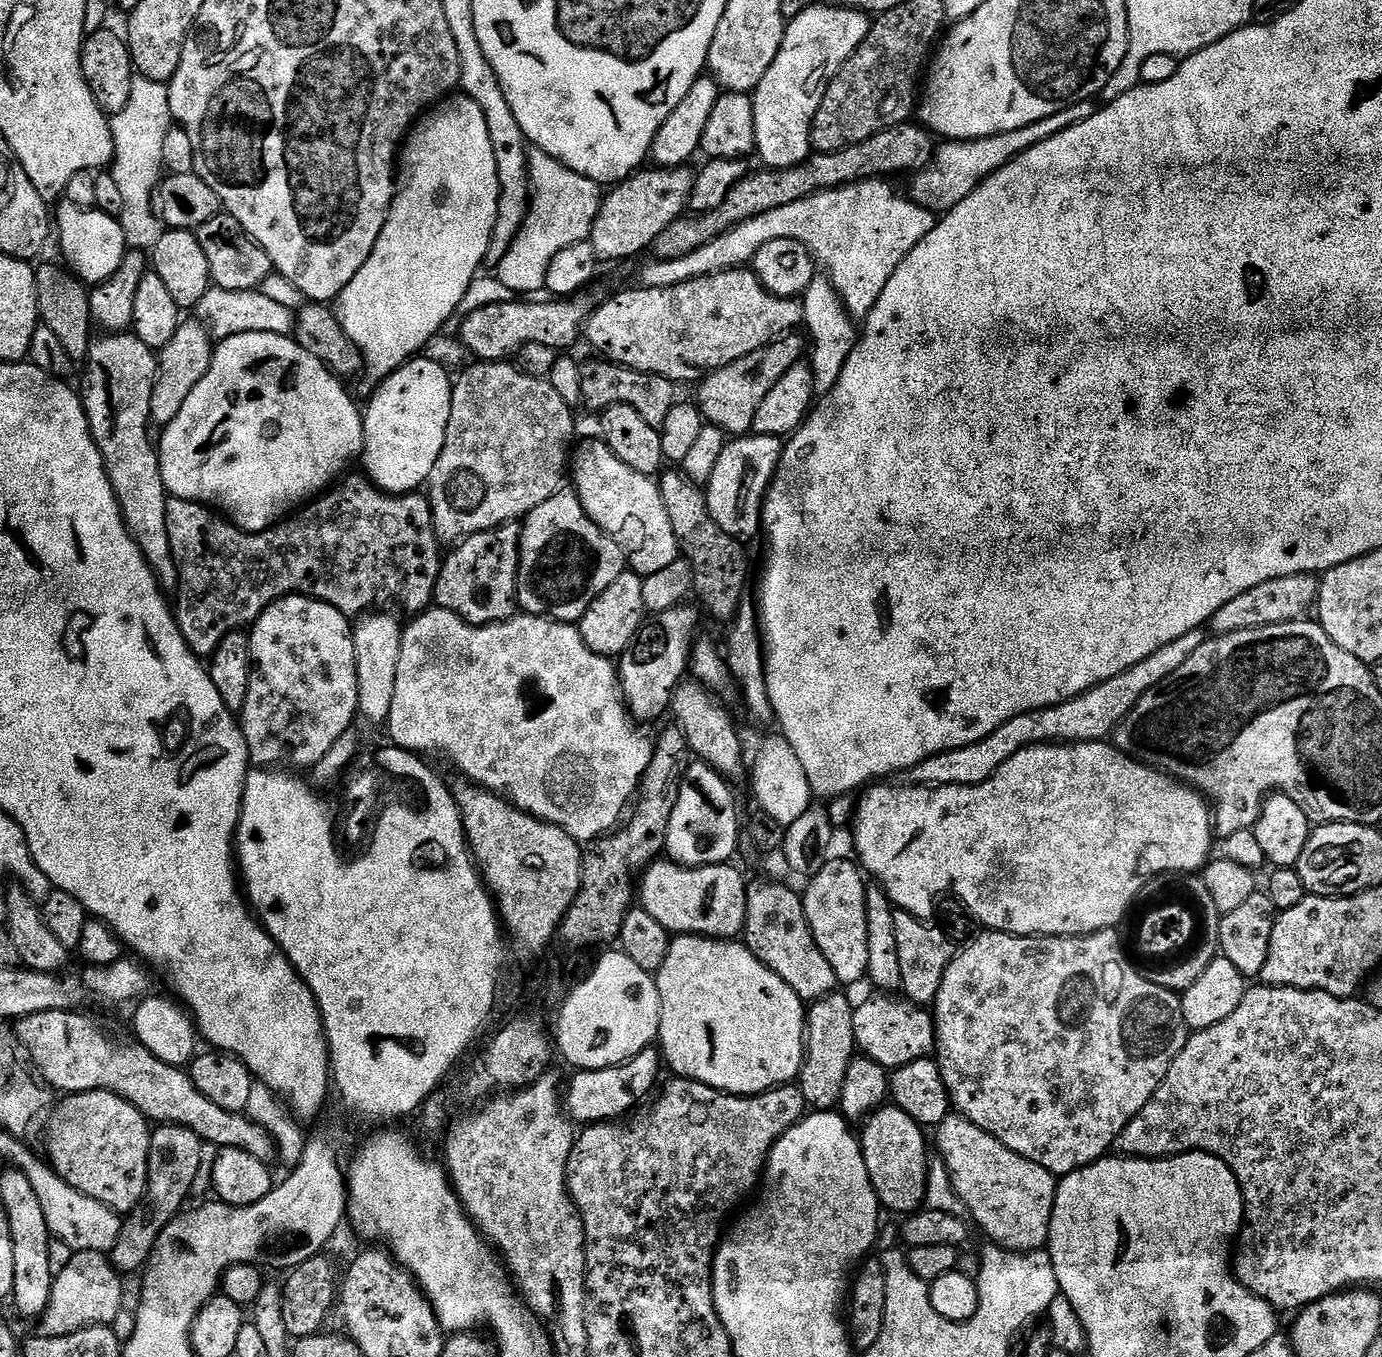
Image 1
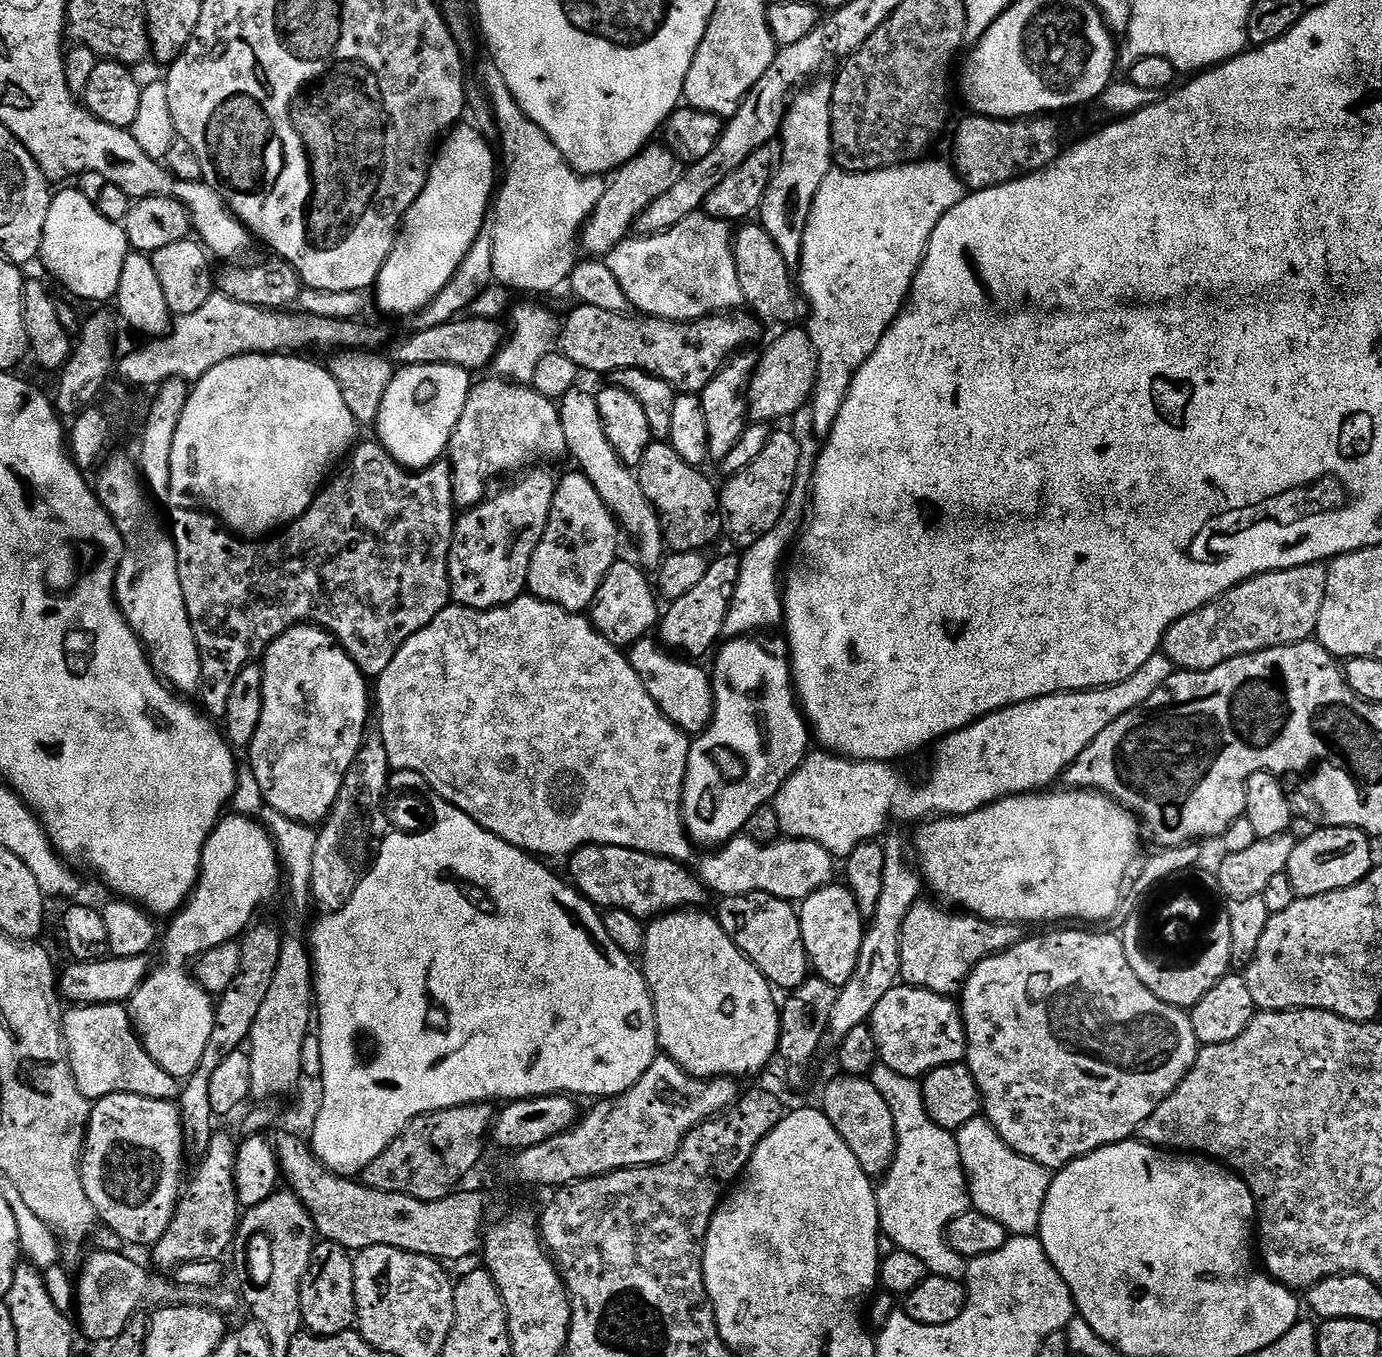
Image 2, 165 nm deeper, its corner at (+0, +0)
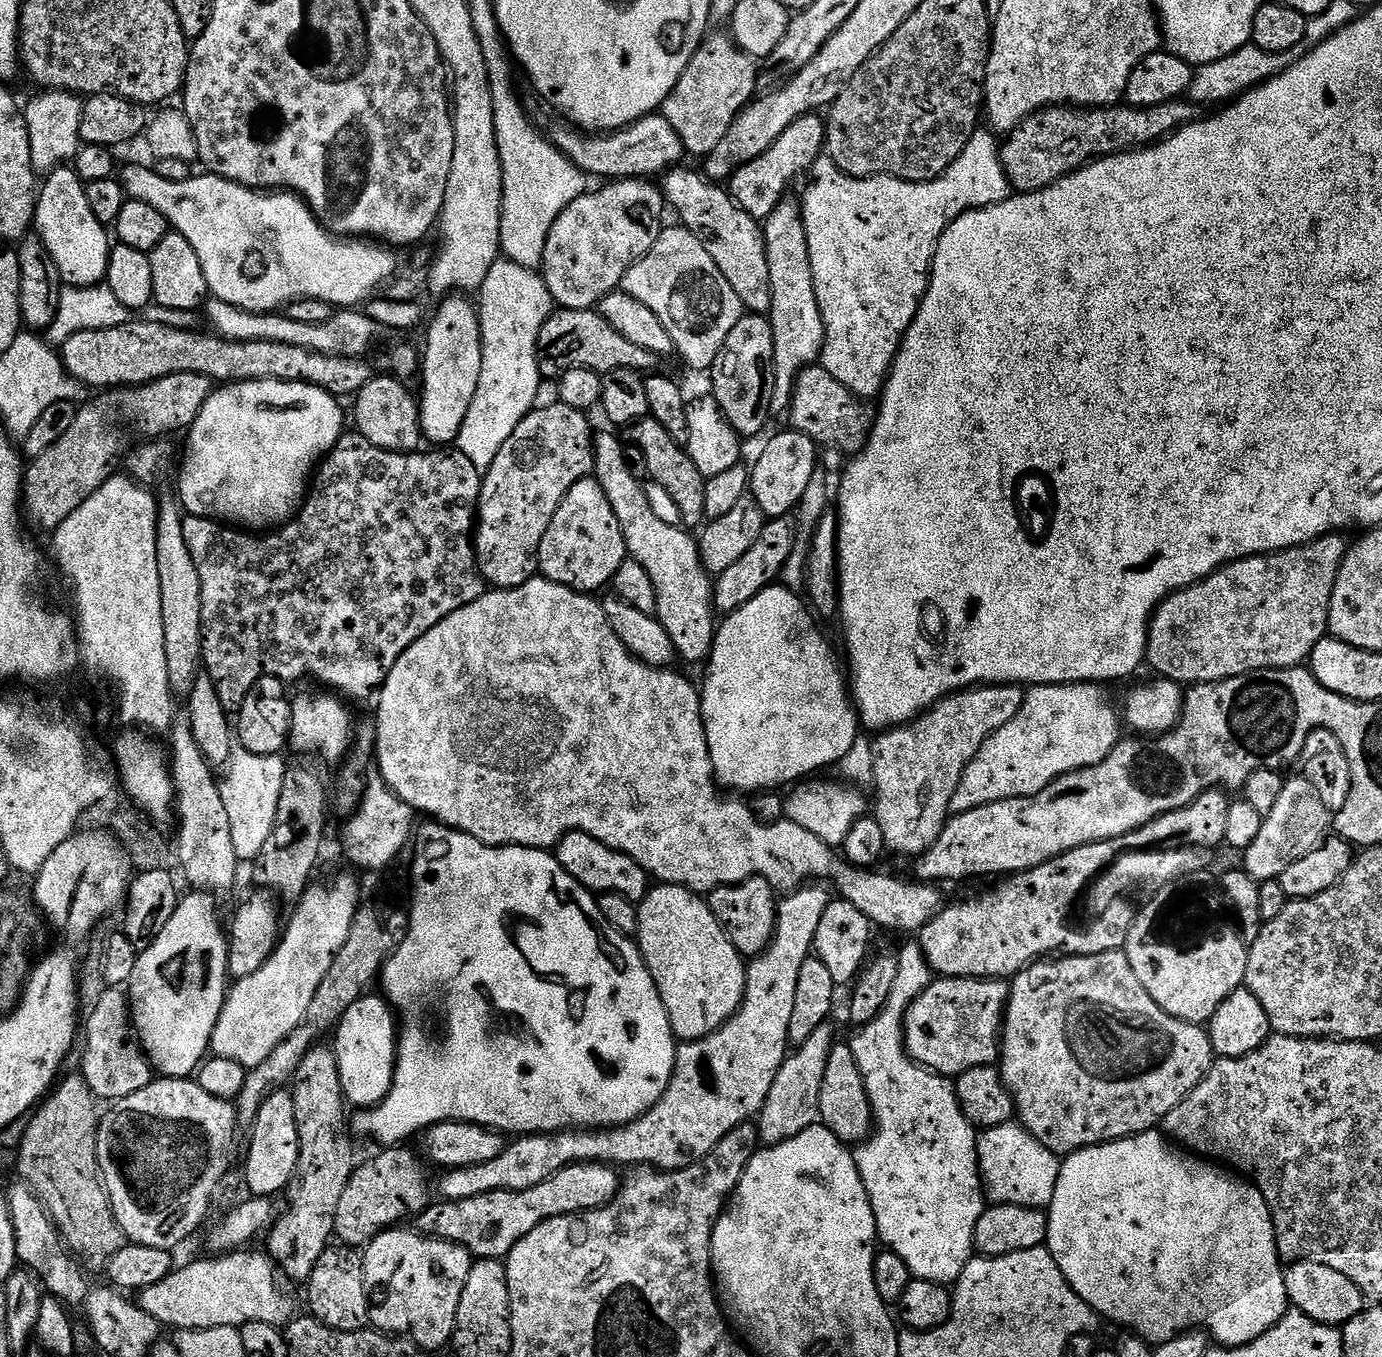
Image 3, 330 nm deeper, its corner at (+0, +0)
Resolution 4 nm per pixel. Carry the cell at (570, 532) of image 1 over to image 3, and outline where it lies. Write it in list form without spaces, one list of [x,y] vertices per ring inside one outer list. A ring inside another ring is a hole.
[[[594,478],[574,482],[562,498],[550,526],[540,543],[538,572],[543,579],[573,588],[576,592],[596,594],[599,588],[607,589],[618,566],[629,559],[628,547],[614,518],[610,498]]]

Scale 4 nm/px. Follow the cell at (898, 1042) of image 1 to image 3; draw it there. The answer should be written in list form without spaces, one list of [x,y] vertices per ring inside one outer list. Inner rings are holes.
[[[953,976],[933,979],[930,987],[922,990],[922,994],[918,994],[918,998],[912,1000],[912,1004],[904,1016],[904,1047],[908,1049],[909,1056],[923,1068],[928,1068],[940,1076],[949,1078],[961,1076],[966,1070],[974,1070],[974,1066],[995,1065],[1000,1059],[1000,1038],[1004,1027],[1004,1010],[1008,1006],[1009,987],[1008,980],[975,980],[974,978],[954,978]]]

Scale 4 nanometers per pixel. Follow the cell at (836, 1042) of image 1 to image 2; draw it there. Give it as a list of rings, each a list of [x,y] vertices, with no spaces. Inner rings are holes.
[[[813,975],[802,982],[802,986],[791,989],[787,993],[788,1002],[780,1010],[780,1046],[778,1049],[779,1059],[784,1059],[788,1067],[788,1080],[792,1084],[800,1084],[812,1059],[819,1054],[824,1044],[824,1035],[828,1032],[830,1022],[830,1010],[834,1010],[837,988],[830,986],[820,976]]]

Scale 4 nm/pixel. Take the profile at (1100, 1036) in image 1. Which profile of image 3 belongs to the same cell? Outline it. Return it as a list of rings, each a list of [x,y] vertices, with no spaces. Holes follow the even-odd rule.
[[[1127,951],[1090,954],[1089,956],[1065,956],[1059,958],[1041,958],[1028,968],[1023,968],[1017,976],[1011,977],[1008,990],[1008,1006],[1004,1010],[1004,1027],[1000,1038],[1000,1059],[998,1067],[1008,1093],[1016,1103],[1016,1116],[1026,1131],[1034,1134],[1042,1146],[1061,1158],[1067,1158],[1082,1148],[1095,1148],[1097,1144],[1110,1144],[1114,1140],[1126,1140],[1129,1136],[1141,1136],[1163,1125],[1166,1114],[1178,1106],[1202,1082],[1212,1069],[1214,1053],[1207,1031],[1199,1024],[1174,1018],[1150,998],[1146,986],[1138,982],[1134,966],[1130,966]]]

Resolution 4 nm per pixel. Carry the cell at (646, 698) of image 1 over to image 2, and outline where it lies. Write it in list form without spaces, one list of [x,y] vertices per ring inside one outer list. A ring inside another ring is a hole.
[[[739,555],[713,559],[702,582],[698,582],[698,586],[694,586],[690,594],[682,594],[682,598],[671,601],[667,605],[668,608],[663,609],[658,621],[658,639],[665,648],[679,650],[688,658],[700,658],[696,656],[704,656],[717,647],[718,641],[723,637],[723,623],[726,621],[727,611],[730,610],[731,598],[739,578],[739,568]]]

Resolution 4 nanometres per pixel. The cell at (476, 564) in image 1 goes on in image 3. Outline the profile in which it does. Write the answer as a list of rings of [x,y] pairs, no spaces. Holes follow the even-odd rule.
[[[559,402],[545,408],[536,406],[528,412],[483,473],[480,486],[480,502],[474,517],[474,551],[476,566],[481,576],[493,589],[517,588],[533,579],[538,572],[540,543],[562,502],[562,498],[574,486],[596,471],[594,431],[579,408],[571,408]]]

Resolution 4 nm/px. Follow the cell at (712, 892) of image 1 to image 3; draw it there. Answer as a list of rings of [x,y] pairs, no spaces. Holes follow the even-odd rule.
[[[567,832],[554,849],[556,860],[566,870],[566,874],[574,877],[583,888],[593,894],[613,892],[622,894],[628,900],[639,902],[644,899],[650,887],[649,873],[634,858],[598,842],[585,832]],[[649,880],[649,881],[648,881]]]

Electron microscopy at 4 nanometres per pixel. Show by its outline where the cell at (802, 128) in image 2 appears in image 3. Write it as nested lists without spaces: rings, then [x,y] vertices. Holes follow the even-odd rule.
[[[788,203],[777,205],[762,224],[766,262],[770,272],[770,308],[766,315],[772,321],[774,330],[770,404],[773,409],[781,410],[789,407],[792,389],[801,369],[815,365],[824,350],[824,323],[814,294],[804,217],[797,205],[795,208]]]

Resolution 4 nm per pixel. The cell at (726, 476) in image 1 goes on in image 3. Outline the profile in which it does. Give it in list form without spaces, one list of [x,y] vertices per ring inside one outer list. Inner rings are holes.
[[[787,430],[780,432],[764,448],[764,453],[750,468],[750,496],[756,501],[761,513],[768,518],[784,518],[797,507],[810,485],[810,478],[818,468],[816,462],[817,441],[812,437]]]

